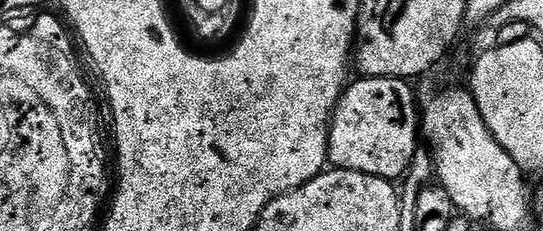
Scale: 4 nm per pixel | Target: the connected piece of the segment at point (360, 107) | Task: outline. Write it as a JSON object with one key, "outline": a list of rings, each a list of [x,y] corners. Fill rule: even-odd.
{"outline":[[[358,77],[347,86],[343,91],[341,99],[338,101],[337,107],[334,109],[334,115],[330,119],[330,153],[328,156],[329,162],[333,164],[339,171],[355,171],[356,173],[364,173],[372,177],[380,177],[391,181],[398,181],[405,176],[410,169],[410,163],[414,159],[415,153],[420,150],[420,107],[419,104],[414,104],[414,91],[409,82],[404,79],[368,79]]]}

